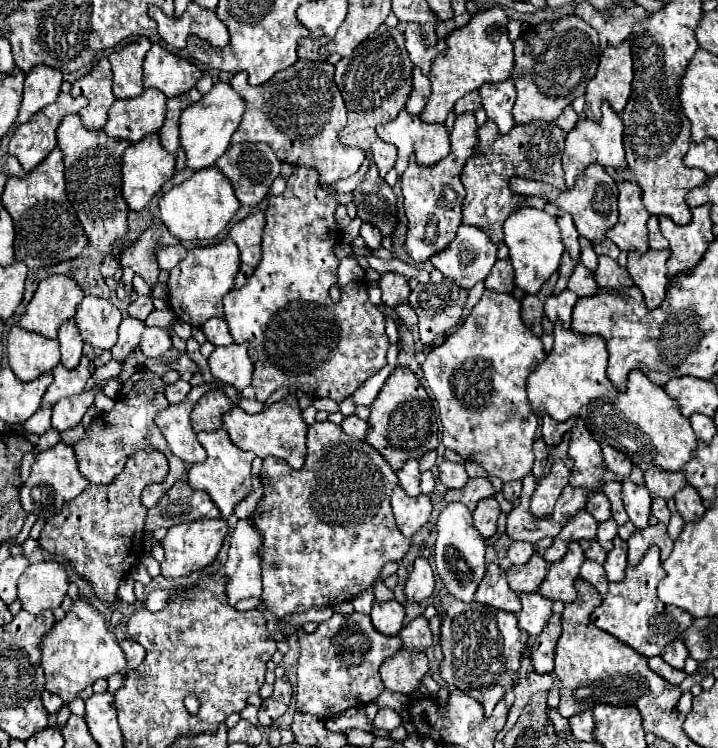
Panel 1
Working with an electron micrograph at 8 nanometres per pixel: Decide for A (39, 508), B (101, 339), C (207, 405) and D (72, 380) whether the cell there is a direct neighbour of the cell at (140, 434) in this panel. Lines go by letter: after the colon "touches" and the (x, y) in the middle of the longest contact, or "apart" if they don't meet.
A: touches (77, 465)
B: apart
C: apart
D: apart

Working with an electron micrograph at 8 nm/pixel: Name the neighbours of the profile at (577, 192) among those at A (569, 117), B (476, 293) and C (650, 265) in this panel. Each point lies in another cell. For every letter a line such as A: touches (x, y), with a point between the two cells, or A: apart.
A: apart
B: apart
C: apart

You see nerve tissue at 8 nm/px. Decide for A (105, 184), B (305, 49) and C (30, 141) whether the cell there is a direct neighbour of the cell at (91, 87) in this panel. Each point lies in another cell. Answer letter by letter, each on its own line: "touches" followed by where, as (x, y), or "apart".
A: touches (86, 127)
B: apart
C: touches (79, 96)

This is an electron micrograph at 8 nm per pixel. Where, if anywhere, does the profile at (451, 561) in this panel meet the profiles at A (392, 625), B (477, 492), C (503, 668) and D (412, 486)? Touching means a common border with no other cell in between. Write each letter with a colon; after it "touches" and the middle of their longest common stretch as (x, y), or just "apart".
A: apart
B: touches (461, 503)
C: touches (459, 599)
D: apart

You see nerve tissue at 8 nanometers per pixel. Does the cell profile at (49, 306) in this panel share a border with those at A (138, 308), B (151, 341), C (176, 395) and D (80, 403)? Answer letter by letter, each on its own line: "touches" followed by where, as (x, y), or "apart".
A: apart
B: apart
C: apart
D: apart

